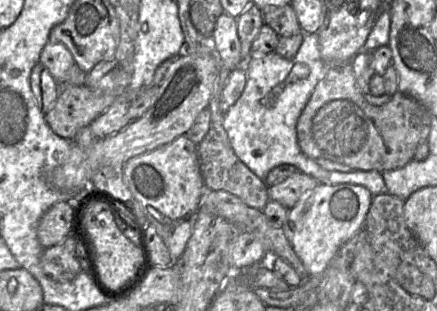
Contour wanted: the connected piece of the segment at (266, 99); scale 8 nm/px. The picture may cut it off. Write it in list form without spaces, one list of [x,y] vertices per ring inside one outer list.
[[[305,34],[293,59],[272,52],[262,56],[250,55],[245,62],[247,82],[236,101],[224,114],[223,126],[236,156],[261,180],[280,164],[294,165],[319,183],[354,184],[364,186],[374,195],[387,193],[382,173],[376,170],[329,172],[307,157],[297,141],[297,121],[317,83],[325,76],[327,65],[320,53],[318,34]]]

